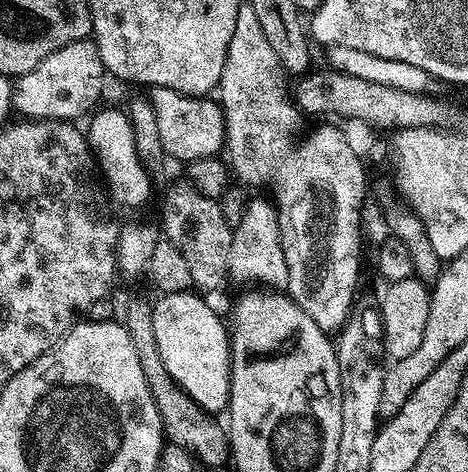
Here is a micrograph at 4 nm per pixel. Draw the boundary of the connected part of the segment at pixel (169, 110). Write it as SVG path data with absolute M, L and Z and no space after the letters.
M154 86L147 97L155 108L155 120L159 120L159 140L171 159L194 164L203 158L216 158L225 144L225 114L212 97L180 94L171 88Z

